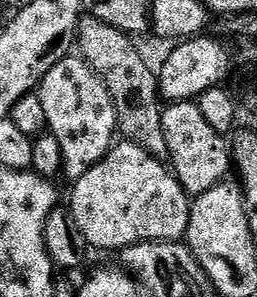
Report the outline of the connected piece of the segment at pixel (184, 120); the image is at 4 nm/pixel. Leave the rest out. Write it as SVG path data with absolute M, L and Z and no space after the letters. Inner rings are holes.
M195 101L165 105L162 132L166 132L170 169L188 195L210 192L210 188L229 177L230 167L233 165L229 139L214 132L214 127L202 117L202 112L198 112Z

